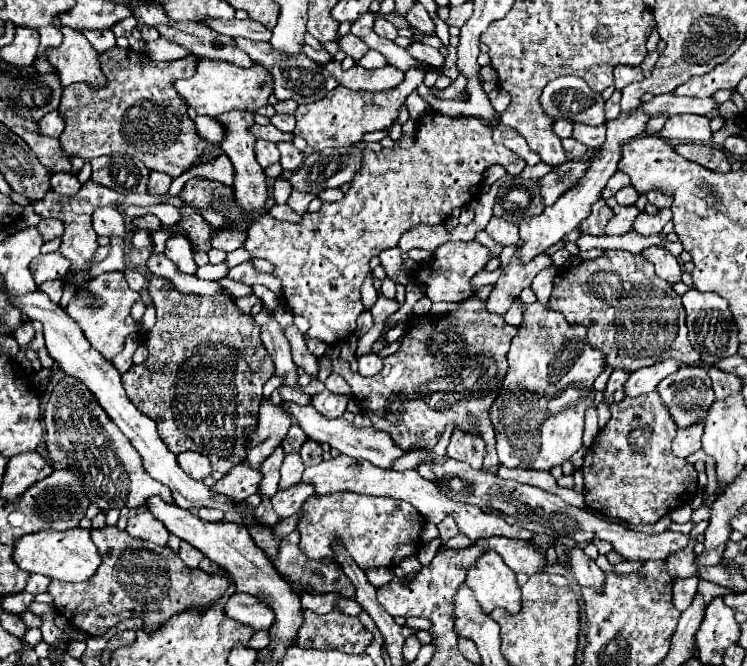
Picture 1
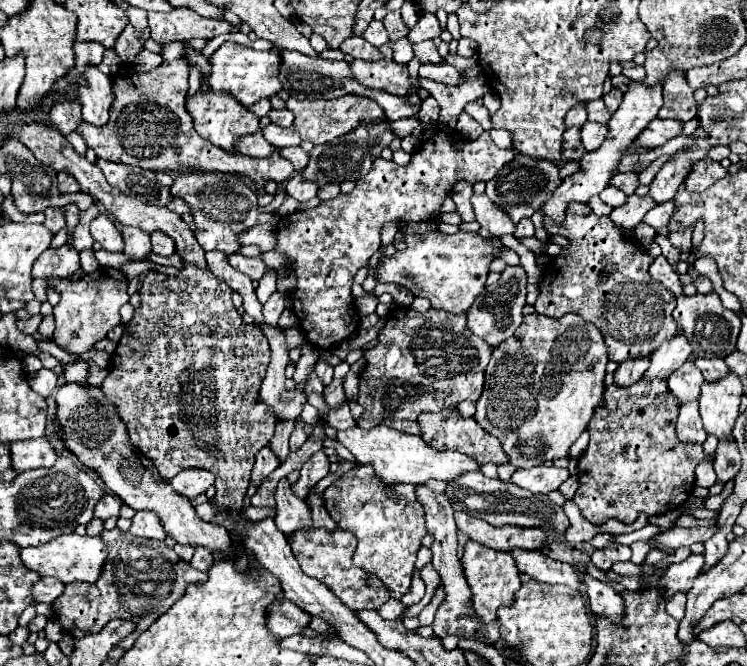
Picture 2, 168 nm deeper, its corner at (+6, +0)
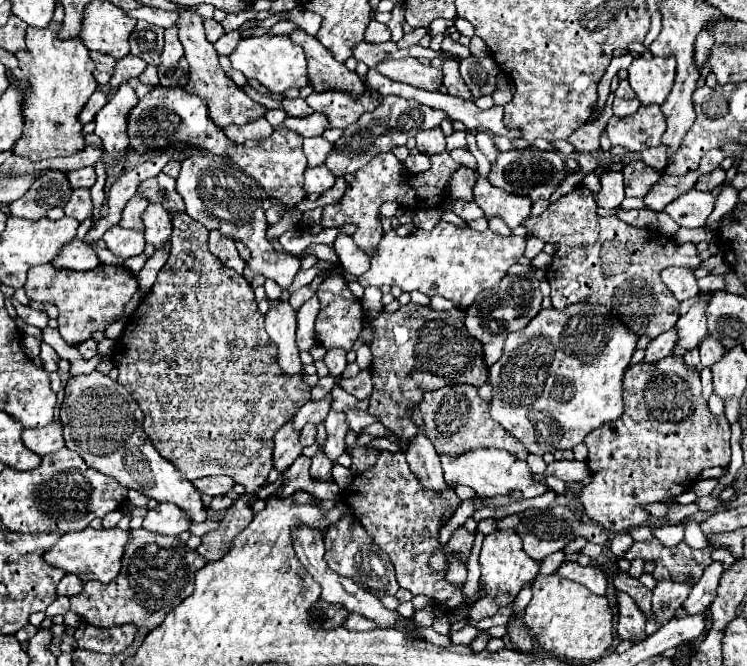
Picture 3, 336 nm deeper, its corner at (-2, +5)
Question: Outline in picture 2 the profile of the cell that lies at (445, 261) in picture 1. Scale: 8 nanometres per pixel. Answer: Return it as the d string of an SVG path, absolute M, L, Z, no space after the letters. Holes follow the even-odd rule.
M461 230L453 236L431 232L425 236L407 236L405 242L405 252L385 256L383 266L377 270L379 282L395 282L407 288L413 296L427 298L431 308L447 310L453 314L469 310L475 298L483 294L485 278L489 274L489 264L495 252L495 246L491 246L483 236Z

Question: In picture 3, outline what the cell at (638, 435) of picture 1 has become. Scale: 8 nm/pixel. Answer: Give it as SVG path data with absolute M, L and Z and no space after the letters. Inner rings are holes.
M665 357L663 361L637 363L627 369L623 377L623 401L625 413L585 437L589 449L587 465L593 473L593 481L585 485L579 499L591 521L599 523L609 533L623 533L631 527L643 525L649 513L641 509L641 503L655 503L661 499L675 499L693 487L699 473L707 467L725 467L731 461L731 427L725 415L713 415L707 401L701 395L699 371L691 373L683 365L681 357Z

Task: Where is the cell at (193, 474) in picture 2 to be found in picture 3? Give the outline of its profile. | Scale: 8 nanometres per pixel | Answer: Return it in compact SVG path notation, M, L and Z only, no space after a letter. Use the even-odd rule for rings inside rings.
M219 475L219 477L203 477L203 479L197 479L193 485L195 485L195 489L199 493L205 493L209 497L217 497L217 495L227 495L229 491L233 491L235 481L231 477Z

